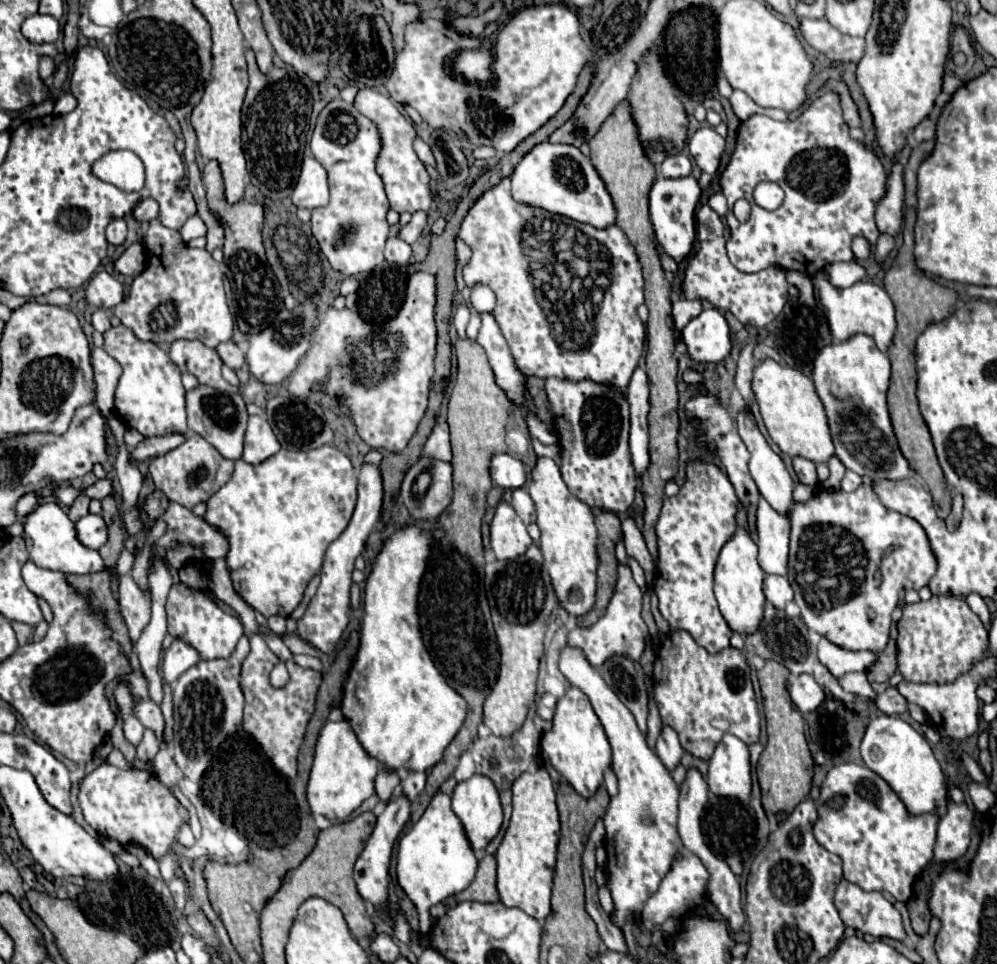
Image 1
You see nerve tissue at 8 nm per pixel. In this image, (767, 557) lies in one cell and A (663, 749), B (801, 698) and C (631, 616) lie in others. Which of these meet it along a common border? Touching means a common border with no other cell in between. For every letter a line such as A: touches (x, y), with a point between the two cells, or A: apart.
A: apart
B: apart
C: apart

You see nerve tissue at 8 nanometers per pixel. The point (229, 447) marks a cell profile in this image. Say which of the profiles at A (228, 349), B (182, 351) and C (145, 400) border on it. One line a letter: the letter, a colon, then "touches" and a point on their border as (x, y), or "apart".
A: apart
B: touches (213, 388)
C: touches (186, 411)

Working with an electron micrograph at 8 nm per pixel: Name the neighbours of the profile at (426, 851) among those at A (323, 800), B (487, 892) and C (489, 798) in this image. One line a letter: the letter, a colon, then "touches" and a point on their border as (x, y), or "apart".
A: apart
B: touches (471, 882)
C: touches (461, 823)

